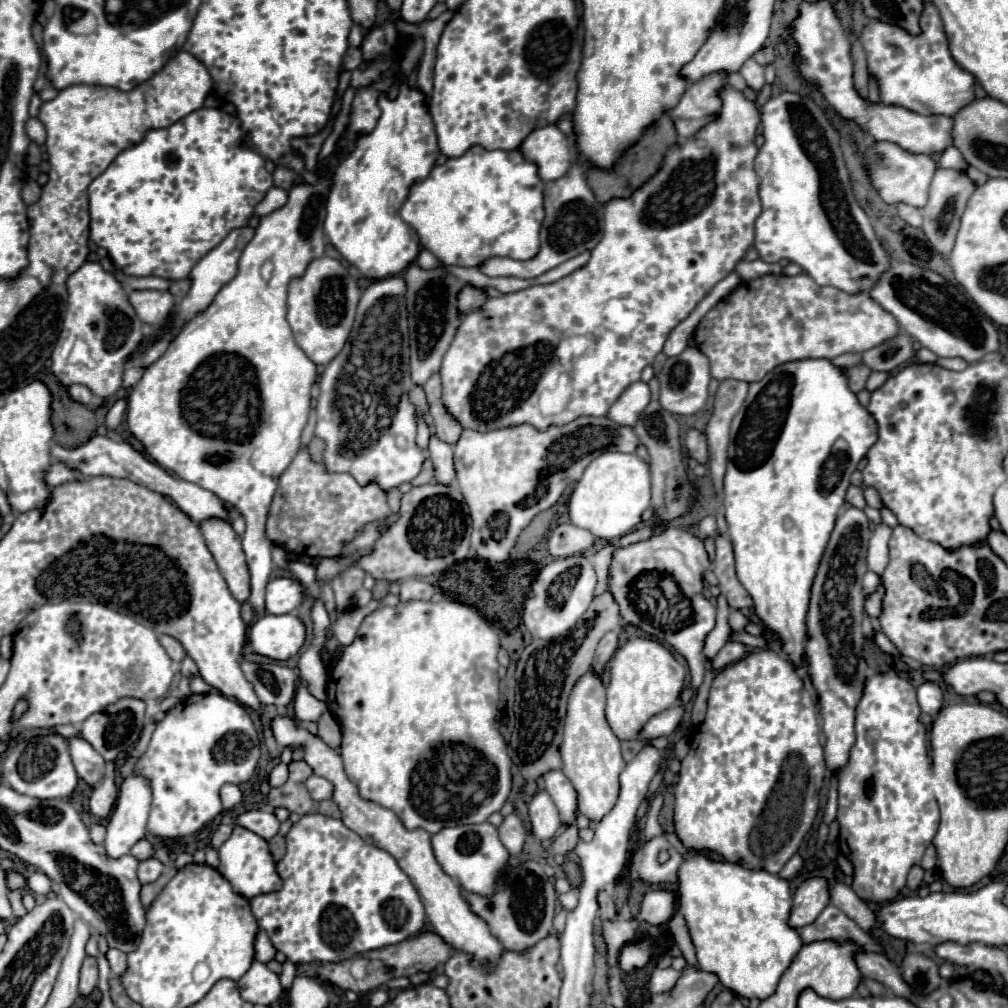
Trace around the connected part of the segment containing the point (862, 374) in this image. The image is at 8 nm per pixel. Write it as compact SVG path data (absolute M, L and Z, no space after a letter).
M857 364L857 366L851 366L851 368L845 368L845 374L847 374L847 380L849 380L851 392L859 394L865 388L865 382L867 382L867 376L871 374L871 370L865 364Z

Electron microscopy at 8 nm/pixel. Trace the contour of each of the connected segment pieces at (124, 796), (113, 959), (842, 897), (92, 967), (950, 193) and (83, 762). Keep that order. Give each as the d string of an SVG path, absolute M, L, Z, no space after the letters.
M135 774L127 776L119 788L117 804L107 820L107 836L105 836L103 846L105 846L109 858L117 860L117 858L129 854L133 844L137 844L141 838L145 838L149 808L151 808L151 788L147 788L147 780L143 780L141 776L135 776Z
M109 948L105 956L107 956L107 960L109 960L111 972L113 972L115 976L121 976L121 974L125 972L125 968L127 968L127 954L121 952L121 950L117 950L117 948Z
M837 882L831 890L831 904L855 920L863 930L869 932L875 926L871 924L871 908L853 892L851 886Z
M85 958L85 964L81 968L81 982L79 982L79 994L91 996L97 986L97 960Z
M937 168L935 176L933 176L933 182L931 182L931 190L929 190L929 202L921 212L923 212L923 232L927 234L929 244L935 250L939 250L941 254L951 252L963 208L965 208L973 190L975 190L975 184L967 178L965 172L949 170L949 168Z
M71 738L69 752L79 778L91 788L97 788L105 774L103 756L99 756L99 752L95 752L95 748L91 748L91 744L87 744L83 738Z

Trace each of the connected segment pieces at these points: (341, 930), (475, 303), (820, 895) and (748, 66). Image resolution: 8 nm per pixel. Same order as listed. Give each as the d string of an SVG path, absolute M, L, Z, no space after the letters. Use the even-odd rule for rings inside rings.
M317 812L305 814L297 824L291 826L285 842L287 852L283 860L277 862L277 874L281 876L283 886L279 890L251 898L251 910L259 928L269 934L275 950L283 952L287 960L295 964L339 962L359 952L397 944L423 928L423 904L409 878L397 866L395 858L385 850L365 842L341 820Z
M465 286L465 288L463 288L463 296L459 296L459 308L463 308L463 312L469 314L469 312L473 312L475 308L479 308L485 298L487 298L487 296L485 296L481 290L477 290L477 288L473 288L473 286Z
M825 878L805 880L793 894L793 908L789 914L789 926L799 930L813 924L821 910L829 904L829 888Z
M755 58L747 60L739 72L741 72L741 76L745 78L745 82L747 82L753 90L761 90L761 88L763 88L763 84L765 84L763 66L761 66L759 62L755 62Z

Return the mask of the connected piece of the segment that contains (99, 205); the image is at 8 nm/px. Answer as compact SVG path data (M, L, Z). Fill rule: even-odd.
M201 108L201 110L195 110L191 112L189 116L185 116L183 120L175 122L173 126L169 128L157 128L157 130L149 130L145 134L145 138L123 150L113 162L111 166L99 176L95 178L91 184L89 184L89 214L91 214L91 240L105 248L109 252L109 258L115 266L117 272L123 272L125 276L135 276L135 278L143 278L143 276L161 276L161 278L169 278L169 280L183 280L189 276L189 272L193 270L193 266L209 252L213 250L217 244L221 244L221 240L235 228L243 228L247 226L251 214L253 214L253 208L265 198L265 194L273 188L273 176L271 172L267 170L267 162L261 154L249 150L249 148L243 148L241 146L241 124L239 124L239 118L233 116L233 114L227 114L227 112L221 112L217 108Z

